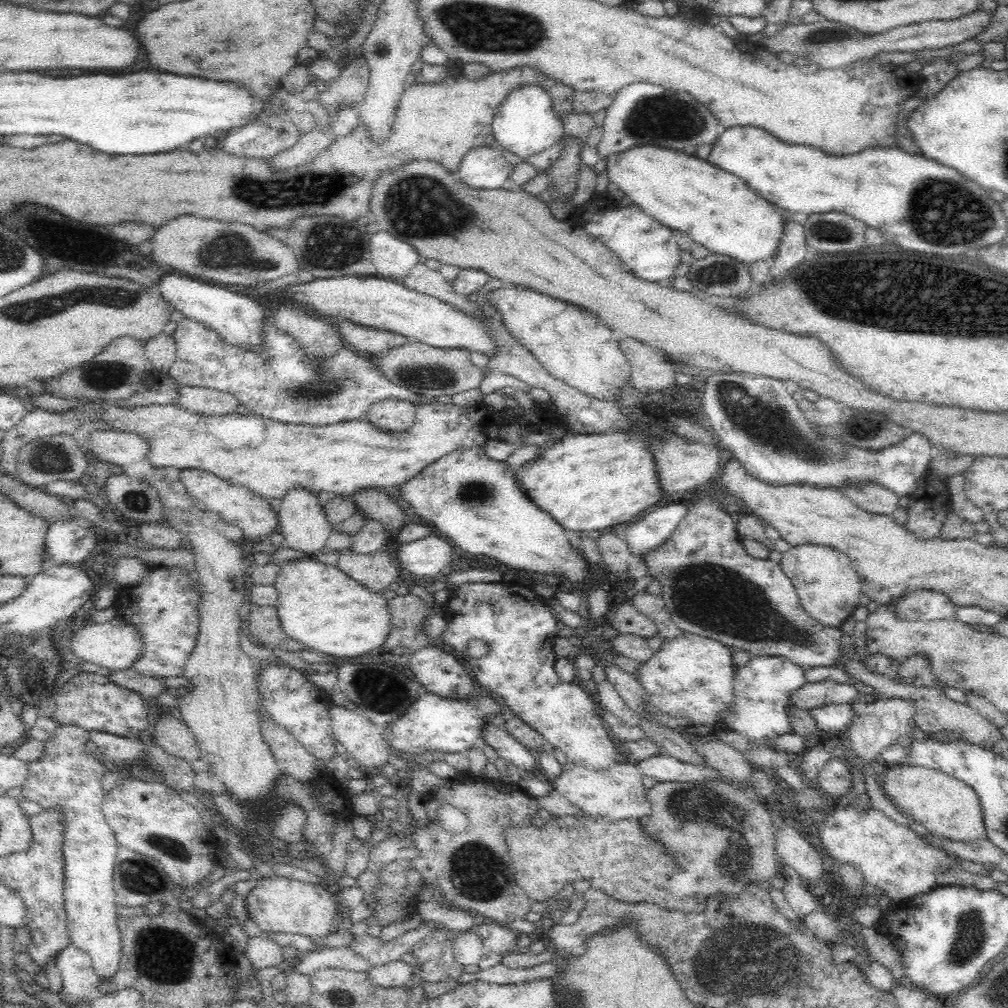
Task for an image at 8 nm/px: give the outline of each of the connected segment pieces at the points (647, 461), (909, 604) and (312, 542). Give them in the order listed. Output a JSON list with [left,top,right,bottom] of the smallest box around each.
[[515,429,663,535],[893,589,958,621],[278,488,332,559]]

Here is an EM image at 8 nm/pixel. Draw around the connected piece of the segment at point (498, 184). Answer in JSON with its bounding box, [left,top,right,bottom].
[458,146,513,190]

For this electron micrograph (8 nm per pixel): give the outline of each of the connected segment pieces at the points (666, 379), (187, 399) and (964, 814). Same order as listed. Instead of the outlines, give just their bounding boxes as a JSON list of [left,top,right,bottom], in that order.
[[618,336,676,393],[176,386,239,416],[880,765,986,842]]

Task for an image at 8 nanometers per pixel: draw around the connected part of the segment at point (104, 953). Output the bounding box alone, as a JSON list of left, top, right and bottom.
[19,724,121,978]

